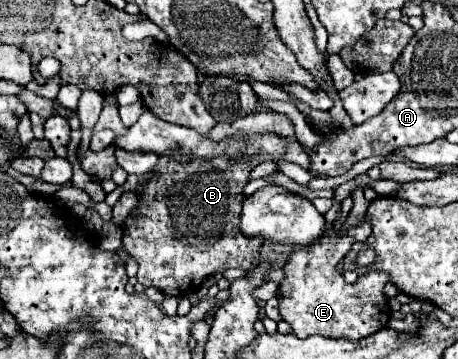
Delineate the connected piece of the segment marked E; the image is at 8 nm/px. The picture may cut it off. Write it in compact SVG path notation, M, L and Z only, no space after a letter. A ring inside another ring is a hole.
M364 217L356 227L344 229L344 223L328 227L316 245L292 249L282 269L284 279L278 287L278 301L280 315L292 325L296 337L368 337L388 327L390 307L384 285L390 281L389 275L384 271L369 271L359 276L354 284L347 283L342 277L344 255L356 241L366 241L370 233L372 229Z

